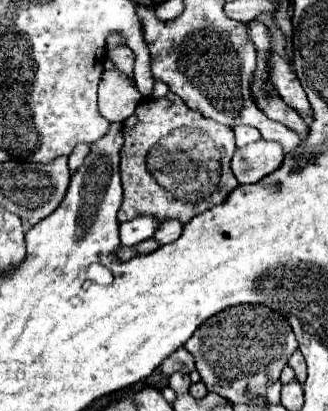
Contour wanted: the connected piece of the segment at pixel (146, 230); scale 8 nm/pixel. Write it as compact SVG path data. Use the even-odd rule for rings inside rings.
M138 217L120 225L120 243L124 247L134 247L140 241L146 241L154 235L158 223L154 217Z

